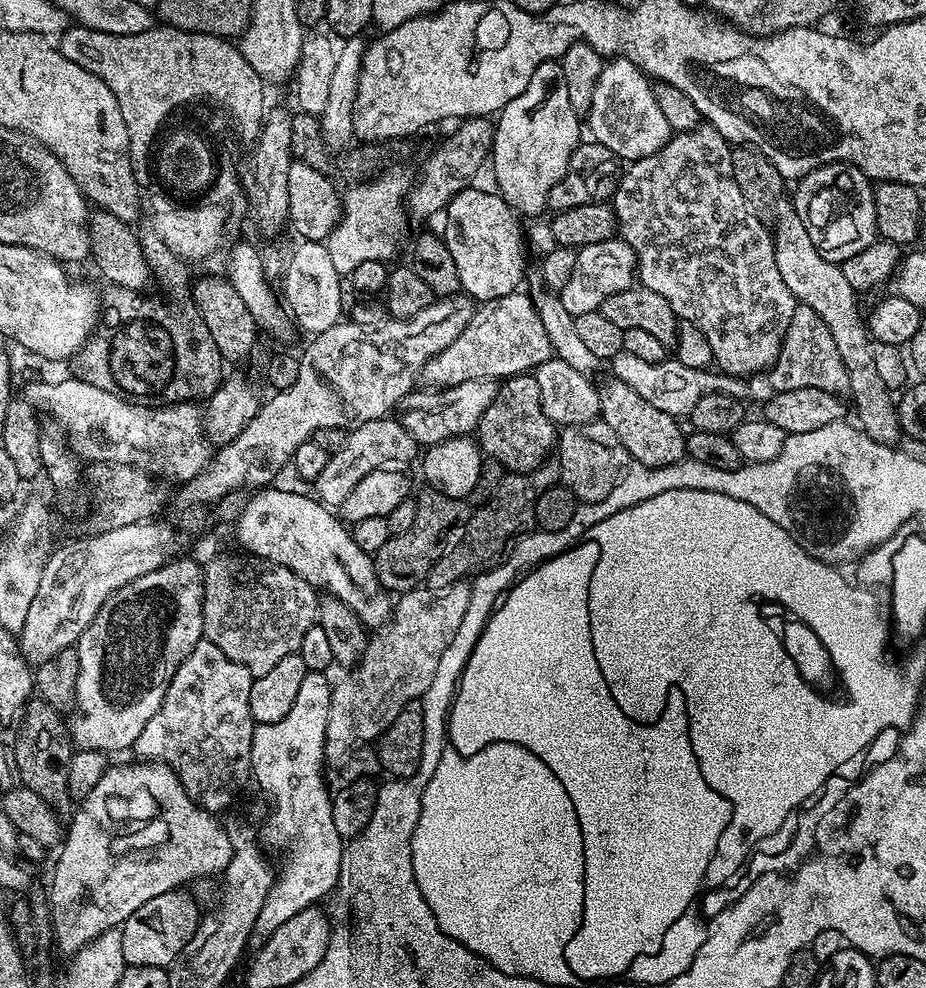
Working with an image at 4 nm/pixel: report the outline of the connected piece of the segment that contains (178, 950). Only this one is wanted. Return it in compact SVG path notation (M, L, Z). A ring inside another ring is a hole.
M173 890L158 894L158 898L150 898L150 902L138 906L138 910L126 918L120 928L125 965L168 968L178 954L182 954L186 942L196 933L202 919L202 912L196 909L195 902L186 893L184 890Z

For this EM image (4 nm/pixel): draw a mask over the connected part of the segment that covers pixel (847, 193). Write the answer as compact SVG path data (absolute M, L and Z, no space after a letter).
M847 162L824 164L795 185L794 205L798 217L822 258L841 265L854 258L854 254L862 254L862 250L877 240L873 187L873 181L864 176L862 170Z

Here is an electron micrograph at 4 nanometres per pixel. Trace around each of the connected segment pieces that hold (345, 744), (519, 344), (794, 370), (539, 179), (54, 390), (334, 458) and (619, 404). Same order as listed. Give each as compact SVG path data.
M459 580L450 586L442 586L442 590L430 590L427 586L412 588L395 601L388 623L371 633L366 654L362 654L355 668L344 674L340 681L335 681L324 739L324 759L329 765L343 765L357 748L379 741L390 722L394 722L394 718L402 714L408 703L423 698L430 682L434 682L434 673L438 670L442 653L446 646L450 646L454 634L458 634L462 618L466 618L466 606L470 606L471 593L472 584L468 580Z
M517 290L502 298L483 301L473 311L466 330L422 366L418 380L425 388L449 388L471 380L500 382L509 376L531 373L553 356L539 311L527 294Z
M797 303L794 318L790 318L790 326L784 335L778 358L768 369L766 379L772 383L773 393L817 387L840 394L848 388L847 372L834 344L834 338L831 337L826 322L810 306Z
M547 60L534 70L526 90L518 94L495 117L492 133L492 176L496 179L495 191L508 203L513 213L524 216L536 216L545 211L550 190L555 183L566 175L566 166L570 166L570 154L582 142L582 120L570 106L570 90L566 90L566 78L562 78L562 66L554 60Z
M69 378L57 384L32 384L26 393L29 404L41 413L49 412L58 425L59 431L66 437L69 448L81 461L93 460L96 466L125 464L141 468L165 482L193 480L202 470L207 468L214 455L213 445L204 434L202 412L195 403L166 404L162 408L146 408L143 404L118 398L106 390L98 390L98 386L90 386L90 382Z
M385 418L383 420L371 420L349 431L346 438L346 446L342 450L331 453L328 457L326 470L315 480L315 495L321 504L325 506L339 506L350 495L350 490L379 468L391 468L393 466L408 466L412 459L417 459L418 445L416 439L400 425L399 419Z
M608 378L604 385L600 384L600 414L599 419L604 421L614 434L618 434L618 442L626 446L629 457L636 464L645 464L648 468L670 466L674 462L685 459L684 441L685 429L680 429L677 417L662 414L662 410L650 406L646 398L641 398L635 390L630 390L626 382L615 378Z

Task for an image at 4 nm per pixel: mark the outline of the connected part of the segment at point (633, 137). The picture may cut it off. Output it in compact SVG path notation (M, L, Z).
M619 58L609 59L602 74L598 74L598 84L594 86L594 96L590 98L586 113L586 132L592 135L589 137L595 143L606 146L606 150L624 162L641 160L654 154L674 135L658 102L654 102L649 77L634 66L634 62Z

